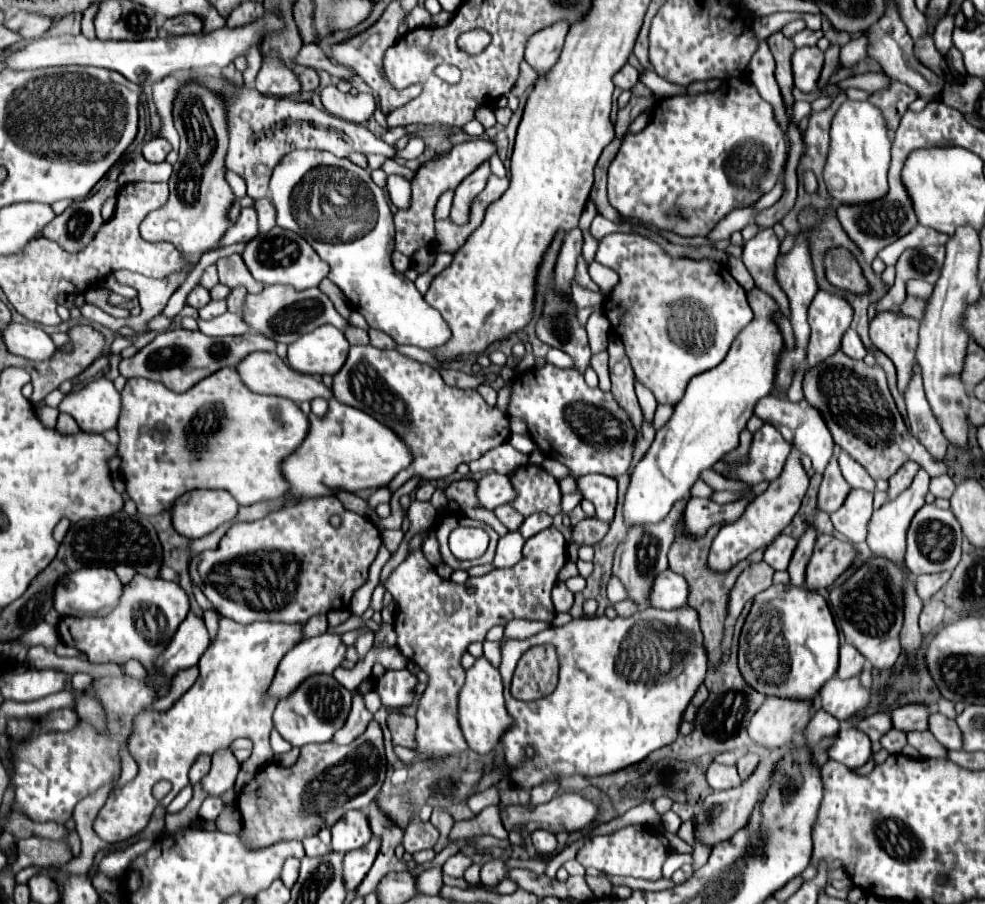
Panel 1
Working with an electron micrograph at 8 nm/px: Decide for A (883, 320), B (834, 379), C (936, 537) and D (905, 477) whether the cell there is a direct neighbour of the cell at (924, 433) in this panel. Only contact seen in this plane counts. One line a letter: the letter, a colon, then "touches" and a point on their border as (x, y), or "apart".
A: touches (910, 378)
B: touches (924, 446)
C: apart
D: apart

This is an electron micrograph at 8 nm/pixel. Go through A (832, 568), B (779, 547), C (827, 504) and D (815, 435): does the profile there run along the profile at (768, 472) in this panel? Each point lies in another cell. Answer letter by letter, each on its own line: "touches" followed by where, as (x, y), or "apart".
A: apart
B: apart
C: apart
D: touches (780, 434)

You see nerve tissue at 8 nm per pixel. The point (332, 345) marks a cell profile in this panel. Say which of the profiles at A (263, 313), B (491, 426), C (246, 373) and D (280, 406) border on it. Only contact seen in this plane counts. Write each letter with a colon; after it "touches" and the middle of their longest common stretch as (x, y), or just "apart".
A: touches (315, 328)
B: touches (344, 361)
C: touches (301, 372)
D: apart

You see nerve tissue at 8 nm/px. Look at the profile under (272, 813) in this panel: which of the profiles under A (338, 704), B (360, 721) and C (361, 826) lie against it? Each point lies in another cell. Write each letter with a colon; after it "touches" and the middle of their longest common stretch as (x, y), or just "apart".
A: touches (315, 743)
B: touches (355, 738)
C: touches (344, 814)

